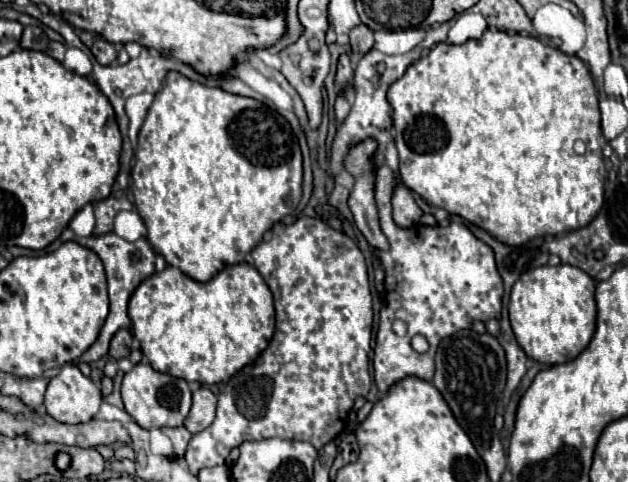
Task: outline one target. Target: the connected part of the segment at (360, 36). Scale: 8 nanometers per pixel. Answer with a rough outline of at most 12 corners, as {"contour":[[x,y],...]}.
{"contour":[[365,25],[349,33],[351,49],[365,55],[375,43],[373,31]]}

